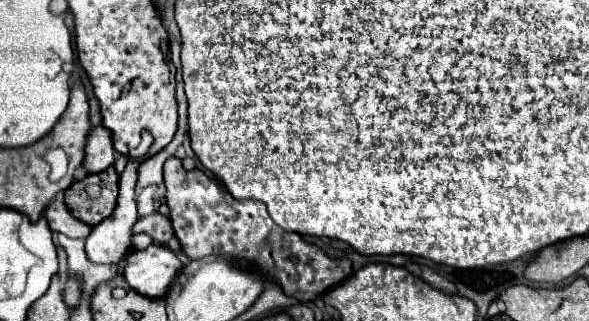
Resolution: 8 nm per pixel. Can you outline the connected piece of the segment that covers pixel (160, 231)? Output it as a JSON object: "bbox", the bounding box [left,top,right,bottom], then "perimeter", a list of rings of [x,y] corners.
{"bbox":[132,212,174,244],"perimeter":[[[152,212],[148,216],[142,216],[132,228],[133,235],[138,232],[144,232],[148,234],[152,240],[160,242],[160,244],[166,244],[174,232],[172,232],[172,224],[168,218],[164,218],[160,212]]]}

